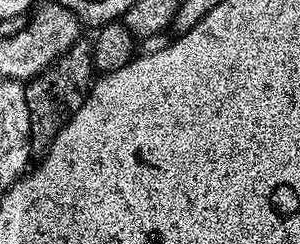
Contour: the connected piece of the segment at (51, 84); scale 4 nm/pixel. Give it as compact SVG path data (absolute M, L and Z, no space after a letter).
M79 40L68 53L61 54L50 67L41 70L35 78L25 83L30 121L30 149L35 155L45 155L60 128L64 128L67 120L78 111L80 104L84 104L90 94L95 74L91 43Z

